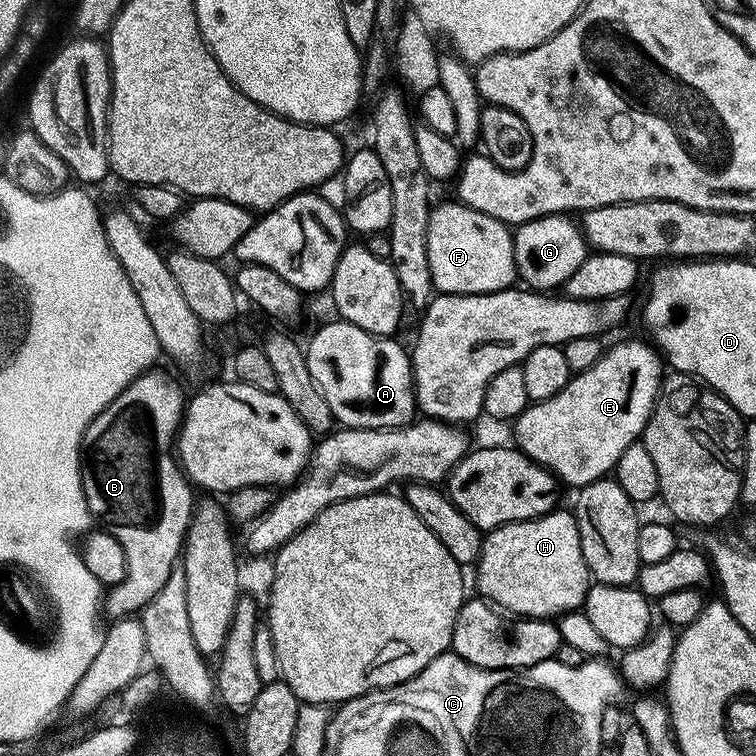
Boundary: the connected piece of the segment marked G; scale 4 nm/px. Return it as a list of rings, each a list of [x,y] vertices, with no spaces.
[[[571,215],[562,216],[543,216],[537,220],[532,220],[528,224],[519,225],[515,229],[516,237],[516,271],[521,281],[525,280],[529,289],[535,290],[541,294],[552,294],[557,290],[563,289],[570,282],[570,278],[574,278],[574,274],[578,274],[578,270],[582,270],[582,266],[588,261],[590,249],[588,241],[584,239],[584,234],[579,223],[576,224]]]

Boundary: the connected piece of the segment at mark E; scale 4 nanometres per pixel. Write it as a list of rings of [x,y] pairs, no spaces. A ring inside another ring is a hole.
[[[632,340],[629,344],[618,345],[617,348],[609,347],[603,358],[589,372],[581,372],[573,378],[566,390],[562,390],[562,394],[533,403],[514,424],[517,440],[515,443],[519,451],[529,456],[534,463],[547,468],[561,485],[569,484],[573,490],[611,477],[622,454],[626,454],[626,450],[630,450],[630,446],[634,446],[643,437],[660,398],[661,385],[665,381],[665,361],[661,353],[651,343],[648,344]]]

